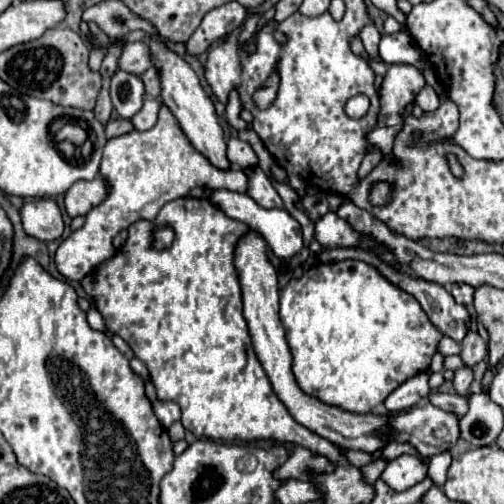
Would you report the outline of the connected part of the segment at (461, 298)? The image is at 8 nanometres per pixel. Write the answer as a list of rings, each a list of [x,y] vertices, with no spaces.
[[[456,283],[456,285],[452,285],[452,297],[456,299],[456,303],[462,303],[462,305],[470,305],[472,303],[472,293],[474,293],[474,289],[470,287],[470,285],[466,285],[466,283]]]

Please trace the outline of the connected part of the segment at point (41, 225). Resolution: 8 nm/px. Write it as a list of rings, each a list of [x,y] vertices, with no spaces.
[[[52,199],[30,201],[20,209],[24,231],[40,241],[56,241],[64,233],[62,211]]]

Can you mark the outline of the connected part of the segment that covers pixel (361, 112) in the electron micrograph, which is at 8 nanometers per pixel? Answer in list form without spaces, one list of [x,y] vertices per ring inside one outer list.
[[[356,95],[349,99],[345,105],[345,112],[348,116],[360,118],[365,115],[369,108],[369,98],[365,95]]]

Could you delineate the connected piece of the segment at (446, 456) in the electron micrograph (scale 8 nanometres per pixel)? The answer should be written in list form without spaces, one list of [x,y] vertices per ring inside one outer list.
[[[440,453],[436,457],[430,459],[430,467],[428,467],[428,477],[434,481],[436,487],[442,487],[446,481],[446,471],[450,467],[450,453]]]

